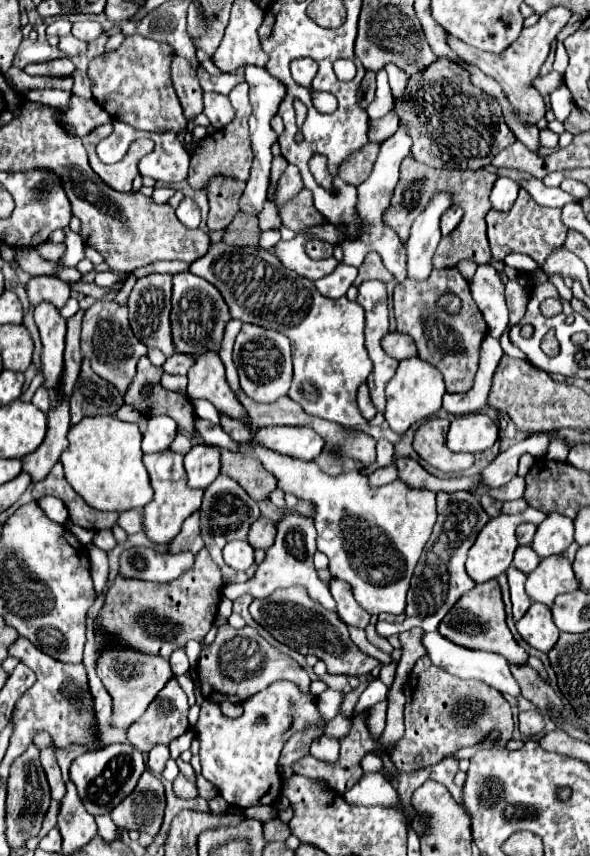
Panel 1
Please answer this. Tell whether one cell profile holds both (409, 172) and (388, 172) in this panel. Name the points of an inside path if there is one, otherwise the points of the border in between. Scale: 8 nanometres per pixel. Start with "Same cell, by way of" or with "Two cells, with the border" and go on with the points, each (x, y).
Two cells, with the border (405, 244), (400, 241), (397, 231), (384, 221), (384, 215), (392, 204), (392, 197), (399, 181), (402, 161), (411, 154)

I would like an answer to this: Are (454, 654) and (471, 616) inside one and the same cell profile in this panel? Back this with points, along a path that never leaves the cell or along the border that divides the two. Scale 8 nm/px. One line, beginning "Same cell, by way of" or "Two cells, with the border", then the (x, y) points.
Two cells, with the border (437, 632), (442, 637), (452, 641), (452, 643), (457, 643), (462, 647), (466, 647), (466, 649), (477, 649), (503, 655), (510, 666)

